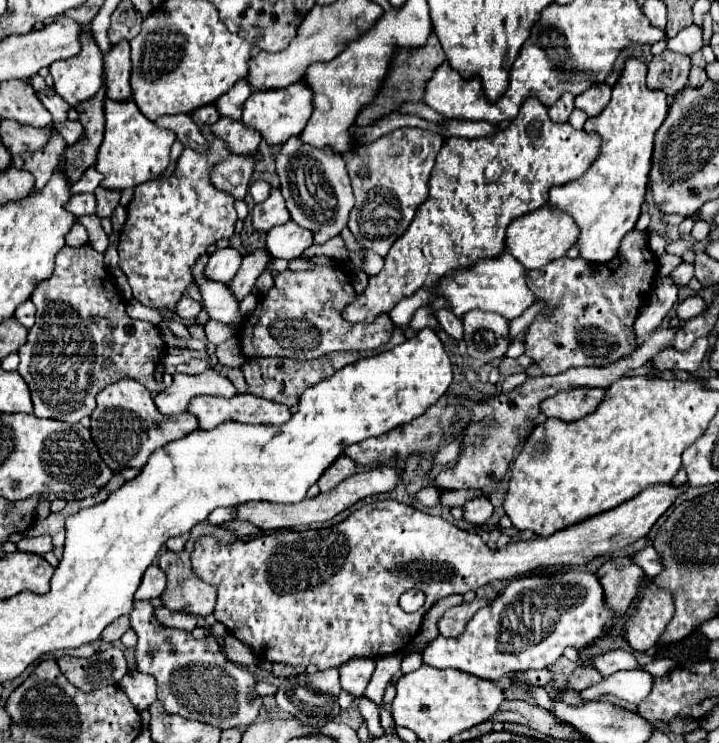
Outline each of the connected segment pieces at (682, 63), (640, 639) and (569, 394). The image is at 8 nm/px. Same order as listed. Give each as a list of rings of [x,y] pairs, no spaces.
[[[663,51],[661,55],[653,57],[649,63],[647,85],[651,89],[663,89],[667,95],[675,95],[689,79],[691,57],[675,51]]]
[[[649,581],[645,583],[643,597],[635,605],[633,613],[629,615],[631,623],[619,631],[623,633],[625,643],[633,651],[647,651],[655,645],[657,637],[663,633],[667,623],[673,617],[673,599],[669,591],[659,591],[655,585],[649,587]]]
[[[579,387],[579,389],[563,391],[543,401],[541,413],[545,417],[555,417],[561,421],[577,421],[587,413],[595,411],[603,397],[605,397],[605,391],[595,387]]]

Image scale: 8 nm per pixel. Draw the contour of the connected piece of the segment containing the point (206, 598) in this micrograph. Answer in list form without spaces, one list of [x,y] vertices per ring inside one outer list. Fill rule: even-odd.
[[[205,521],[205,523],[199,523],[197,527],[193,527],[191,539],[187,541],[187,545],[185,545],[183,551],[179,551],[179,553],[163,551],[163,553],[159,555],[157,565],[159,565],[159,567],[165,571],[165,575],[167,575],[167,587],[165,587],[163,595],[161,595],[163,607],[175,609],[175,611],[189,611],[191,615],[201,615],[201,617],[213,613],[217,593],[215,593],[215,589],[213,589],[211,585],[203,583],[203,581],[193,573],[193,569],[191,569],[191,553],[193,553],[193,547],[195,547],[195,539],[197,539],[197,537],[201,537],[201,535],[213,535],[213,537],[215,537],[217,533],[223,533],[223,529],[213,527],[213,525],[209,525],[207,521]]]

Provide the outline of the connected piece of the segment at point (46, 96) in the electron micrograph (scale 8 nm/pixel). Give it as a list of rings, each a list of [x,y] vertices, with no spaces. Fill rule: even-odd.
[[[49,87],[47,91],[39,91],[39,99],[43,101],[43,105],[49,109],[49,113],[53,115],[53,123],[65,123],[67,121],[67,111],[69,105]]]

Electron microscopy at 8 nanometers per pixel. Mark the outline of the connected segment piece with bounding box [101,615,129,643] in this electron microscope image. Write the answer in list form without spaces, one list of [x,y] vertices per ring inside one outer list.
[[[123,615],[121,619],[115,619],[113,623],[109,623],[109,627],[105,627],[105,631],[101,633],[101,637],[111,643],[111,641],[117,641],[127,629],[129,629],[129,617]]]

